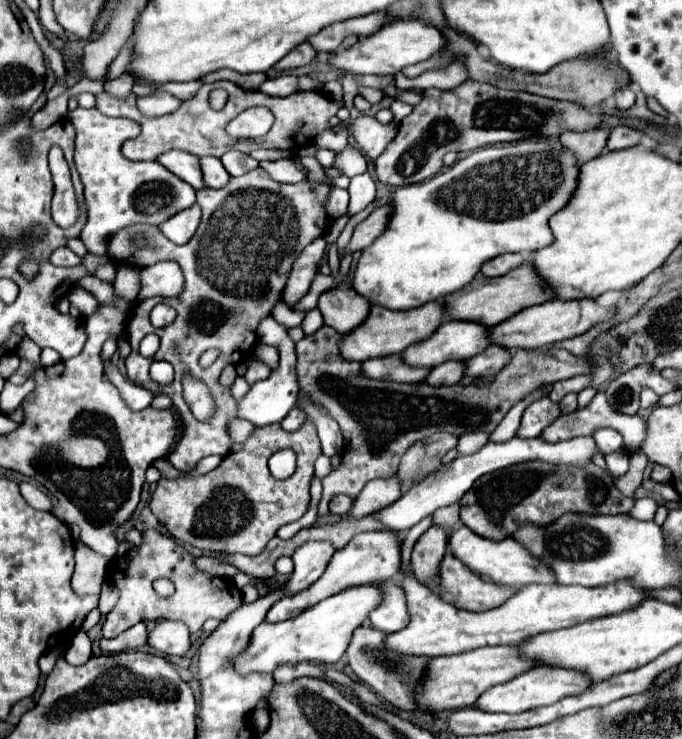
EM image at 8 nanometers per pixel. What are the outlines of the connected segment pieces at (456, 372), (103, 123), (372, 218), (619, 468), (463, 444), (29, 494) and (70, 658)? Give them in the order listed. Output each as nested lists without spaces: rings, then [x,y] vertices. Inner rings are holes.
[[[445,362],[441,366],[431,368],[423,382],[429,386],[453,386],[463,378],[463,368],[463,362]]]
[[[78,107],[69,112],[69,120],[77,132],[75,166],[85,186],[87,224],[81,230],[81,242],[89,254],[105,254],[107,240],[113,232],[131,224],[159,226],[173,214],[195,202],[195,190],[163,168],[159,162],[131,162],[121,154],[125,138],[141,132],[141,124],[129,118],[109,118],[96,108]]]
[[[385,204],[385,206],[377,208],[377,210],[373,210],[361,224],[357,224],[357,228],[355,228],[355,232],[351,236],[351,242],[347,244],[347,248],[343,252],[339,252],[339,260],[353,254],[355,250],[363,250],[365,246],[369,246],[385,230],[389,212],[391,212],[391,206]]]
[[[619,450],[619,452],[613,452],[613,454],[607,454],[605,460],[611,460],[611,474],[613,474],[615,478],[619,478],[621,474],[625,474],[627,468],[629,468],[627,452],[625,452],[625,450]]]
[[[473,432],[473,434],[463,434],[459,438],[459,444],[457,444],[457,450],[459,450],[459,456],[463,454],[471,454],[475,452],[477,448],[481,448],[485,442],[489,440],[489,434],[485,432]]]
[[[21,482],[21,494],[23,494],[23,498],[27,500],[27,504],[33,506],[35,510],[45,510],[45,512],[49,512],[49,510],[53,508],[51,498],[49,498],[45,492],[41,492],[37,486],[29,484],[29,482]]]
[[[79,630],[71,642],[71,646],[65,652],[65,660],[73,666],[81,666],[91,658],[91,640],[83,630]]]

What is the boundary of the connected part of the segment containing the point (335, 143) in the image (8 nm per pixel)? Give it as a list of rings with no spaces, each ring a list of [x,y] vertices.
[[[323,132],[321,136],[319,136],[319,140],[315,140],[315,144],[317,146],[323,146],[323,148],[327,148],[327,150],[333,150],[333,152],[343,152],[347,146],[349,146],[349,140],[347,140],[347,134],[345,132]]]

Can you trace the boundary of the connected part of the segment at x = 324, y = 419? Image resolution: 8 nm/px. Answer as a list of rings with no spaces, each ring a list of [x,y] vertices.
[[[305,402],[305,412],[307,412],[309,420],[315,422],[315,426],[317,426],[319,440],[321,440],[321,452],[329,458],[339,456],[343,452],[343,436],[339,432],[337,422],[309,402]]]

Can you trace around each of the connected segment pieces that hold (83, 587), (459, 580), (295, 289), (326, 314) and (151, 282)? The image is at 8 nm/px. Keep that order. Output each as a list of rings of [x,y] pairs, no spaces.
[[[81,542],[75,546],[75,574],[71,578],[73,592],[77,596],[99,596],[107,574],[109,560],[95,554]]]
[[[445,554],[445,558],[439,564],[437,588],[443,602],[471,612],[497,608],[513,596],[511,588],[495,586],[491,582],[481,580],[451,554]]]
[[[317,238],[309,246],[305,246],[305,250],[297,256],[297,260],[293,262],[293,270],[289,274],[287,286],[283,290],[283,302],[293,306],[299,302],[299,298],[303,298],[307,294],[307,290],[317,274],[319,260],[323,258],[325,246],[327,246],[325,238]]]
[[[339,286],[319,296],[317,308],[323,314],[325,326],[347,334],[369,314],[369,300],[359,296],[351,286]]]
[[[157,262],[149,268],[141,268],[139,282],[141,288],[137,302],[153,296],[177,298],[177,294],[181,294],[183,288],[183,274],[175,262]]]

